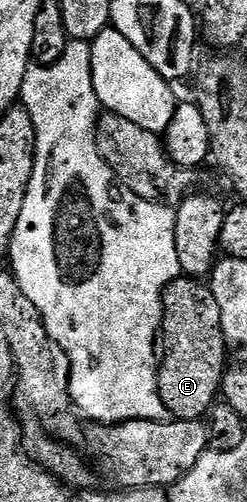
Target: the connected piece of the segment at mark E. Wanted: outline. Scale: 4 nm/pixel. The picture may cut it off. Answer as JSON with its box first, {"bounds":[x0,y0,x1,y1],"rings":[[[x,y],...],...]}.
{"bounds":[157,277,227,420],"rings":[[[178,277],[173,283],[165,286],[165,292],[161,294],[161,329],[159,332],[159,366],[157,368],[157,388],[159,389],[159,397],[163,401],[163,405],[169,410],[170,416],[175,419],[200,419],[204,420],[208,416],[209,410],[213,404],[218,402],[221,394],[221,382],[225,376],[225,368],[227,366],[227,358],[225,359],[225,351],[227,352],[227,344],[225,342],[225,334],[221,328],[221,314],[219,313],[219,301],[215,301],[215,293],[212,286],[208,282],[200,279],[190,279],[188,277]]]}

